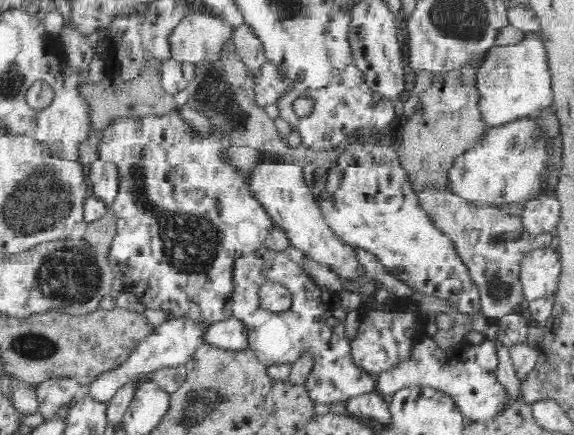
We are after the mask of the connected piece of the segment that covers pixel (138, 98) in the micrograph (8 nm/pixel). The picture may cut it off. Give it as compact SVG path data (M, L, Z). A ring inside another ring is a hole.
M107 48L104 60L106 61L106 79L96 83L82 83L80 95L89 104L91 113L91 130L102 132L117 117L145 117L146 115L162 116L176 109L176 102L172 94L163 91L159 58L149 58L141 66L135 78L121 78L119 66L111 60L111 48Z

